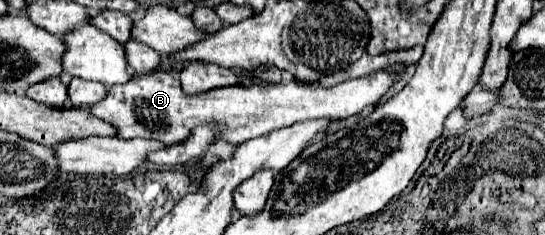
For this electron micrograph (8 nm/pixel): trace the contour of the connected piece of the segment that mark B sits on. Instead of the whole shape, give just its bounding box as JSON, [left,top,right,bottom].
[90,70,398,146]

